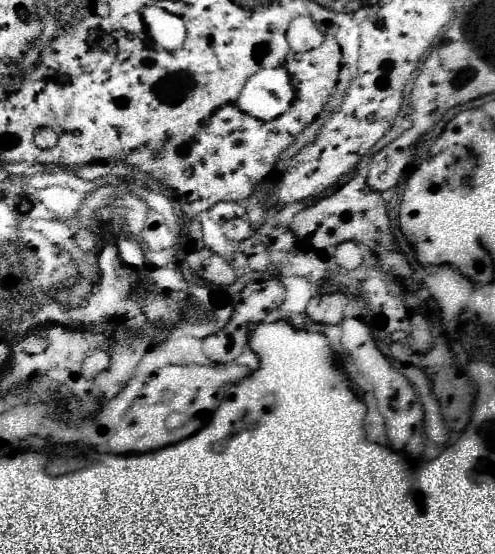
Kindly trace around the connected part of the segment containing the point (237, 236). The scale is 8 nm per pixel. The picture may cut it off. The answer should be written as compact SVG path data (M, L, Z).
M233 218L233 220L227 220L223 224L223 232L229 240L233 242L243 242L247 238L251 238L251 232L247 232L247 220L243 218Z

